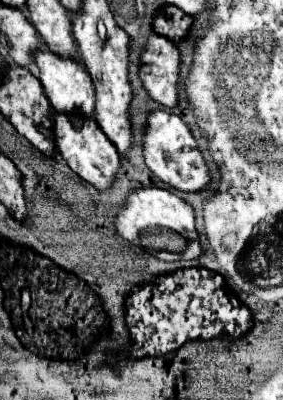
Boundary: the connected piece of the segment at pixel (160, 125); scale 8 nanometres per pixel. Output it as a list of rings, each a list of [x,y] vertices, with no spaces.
[[[162,109],[148,113],[146,125],[144,125],[144,161],[146,167],[152,171],[154,177],[164,181],[166,185],[178,189],[178,191],[200,191],[204,185],[210,183],[206,161],[198,149],[196,139],[186,129],[184,121],[172,113],[166,113]]]

